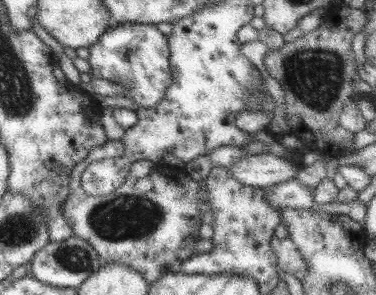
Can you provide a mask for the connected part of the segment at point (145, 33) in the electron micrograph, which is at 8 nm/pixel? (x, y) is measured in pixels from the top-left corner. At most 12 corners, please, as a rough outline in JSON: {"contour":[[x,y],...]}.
{"contour":[[112,24],[89,48],[91,77],[151,109],[172,82],[169,39]]}

